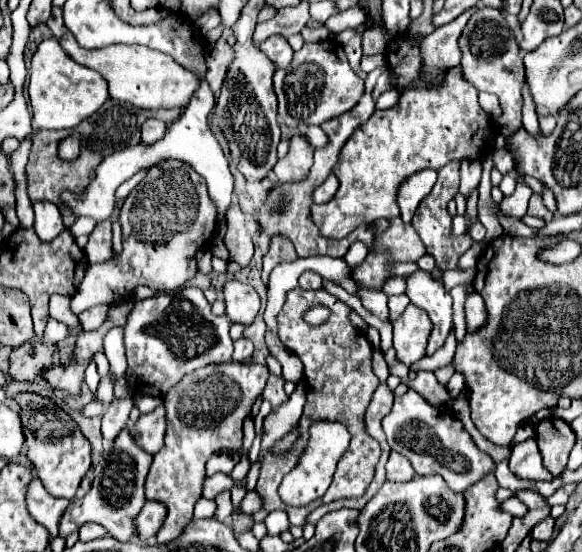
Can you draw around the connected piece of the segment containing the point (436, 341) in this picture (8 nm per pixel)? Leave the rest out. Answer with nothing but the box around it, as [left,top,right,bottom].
[407,270,453,356]

